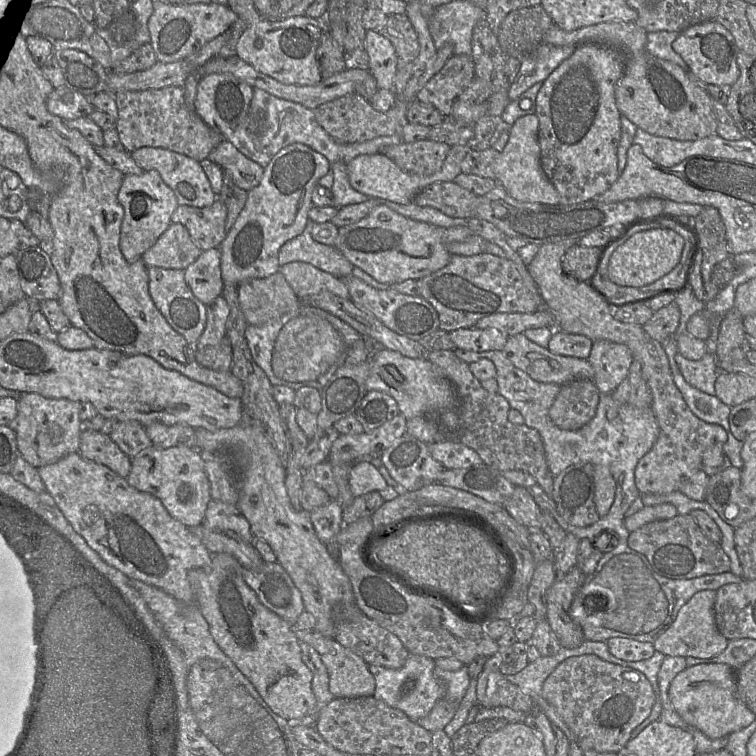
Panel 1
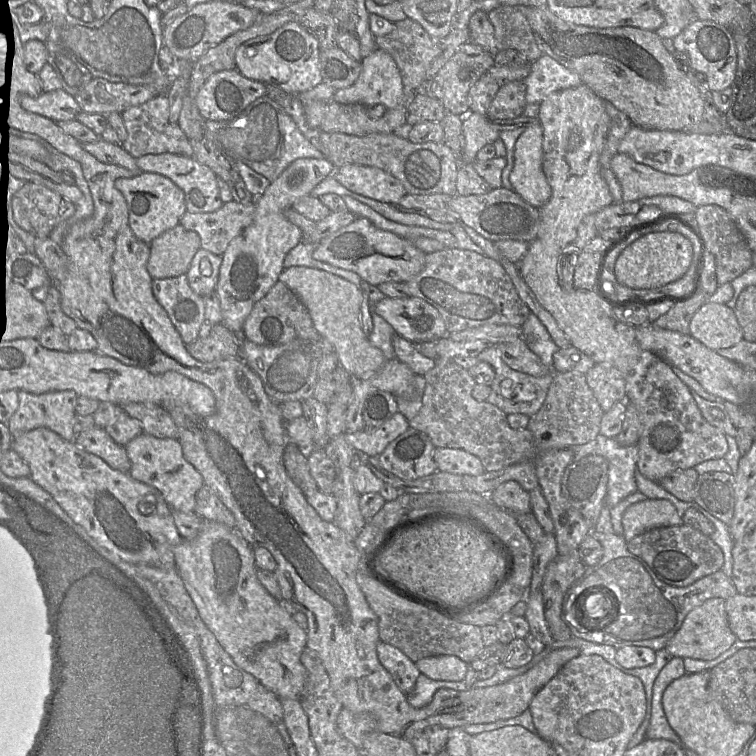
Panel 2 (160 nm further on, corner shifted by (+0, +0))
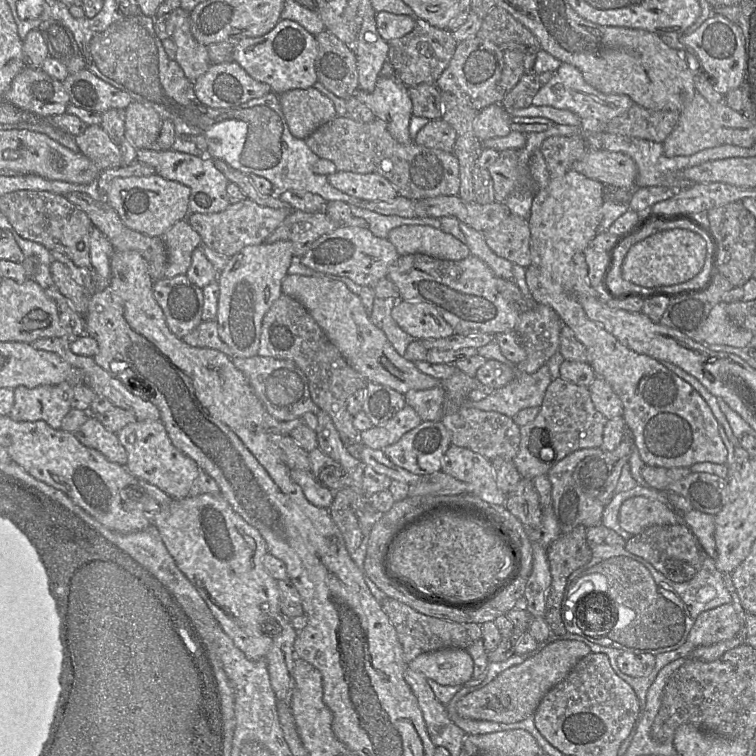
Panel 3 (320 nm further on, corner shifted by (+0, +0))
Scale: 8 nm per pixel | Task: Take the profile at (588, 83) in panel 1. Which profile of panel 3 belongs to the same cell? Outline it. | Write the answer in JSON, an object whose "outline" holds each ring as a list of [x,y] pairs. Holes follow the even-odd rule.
{"outline":[[[579,135],[573,136],[551,136],[544,140],[540,150],[546,161],[547,168],[549,170],[549,183],[545,188],[536,190],[534,194],[534,200],[531,208],[531,215],[528,220],[531,240],[530,240],[530,256],[531,264],[525,268],[526,282],[529,287],[531,297],[538,304],[544,304],[550,306],[559,315],[562,324],[567,325],[574,333],[578,341],[580,341],[586,349],[588,363],[594,370],[596,377],[604,379],[613,389],[613,391],[620,398],[623,406],[623,419],[626,425],[626,433],[629,434],[633,441],[633,445],[639,452],[639,455],[645,465],[653,467],[663,468],[690,468],[696,463],[711,462],[715,464],[725,464],[727,461],[727,449],[719,432],[719,423],[714,417],[710,407],[702,398],[702,396],[686,381],[677,376],[671,370],[663,366],[659,361],[644,354],[638,354],[635,351],[627,348],[611,333],[606,331],[603,327],[592,321],[586,315],[581,304],[575,298],[576,294],[594,294],[600,295],[598,288],[593,288],[588,281],[588,266],[585,261],[584,251],[591,246],[591,241],[595,238],[599,232],[599,226],[602,220],[602,206],[605,201],[605,186],[599,181],[593,180],[584,176],[573,169],[574,162],[580,160],[588,151],[587,143],[583,137]]]}

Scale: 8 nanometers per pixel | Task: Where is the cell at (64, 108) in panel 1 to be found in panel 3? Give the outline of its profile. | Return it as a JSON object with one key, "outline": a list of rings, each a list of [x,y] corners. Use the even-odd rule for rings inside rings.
{"outline":[[[25,67],[13,79],[4,99],[41,118],[66,113],[70,98],[63,83],[42,69]]]}

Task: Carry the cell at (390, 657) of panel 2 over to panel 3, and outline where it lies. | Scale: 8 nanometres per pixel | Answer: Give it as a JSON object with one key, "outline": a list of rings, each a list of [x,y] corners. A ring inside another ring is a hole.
{"outline":[[[407,667],[404,679],[417,698],[428,734],[438,734],[451,721],[445,705],[437,700],[427,683],[427,678],[420,672]]]}

